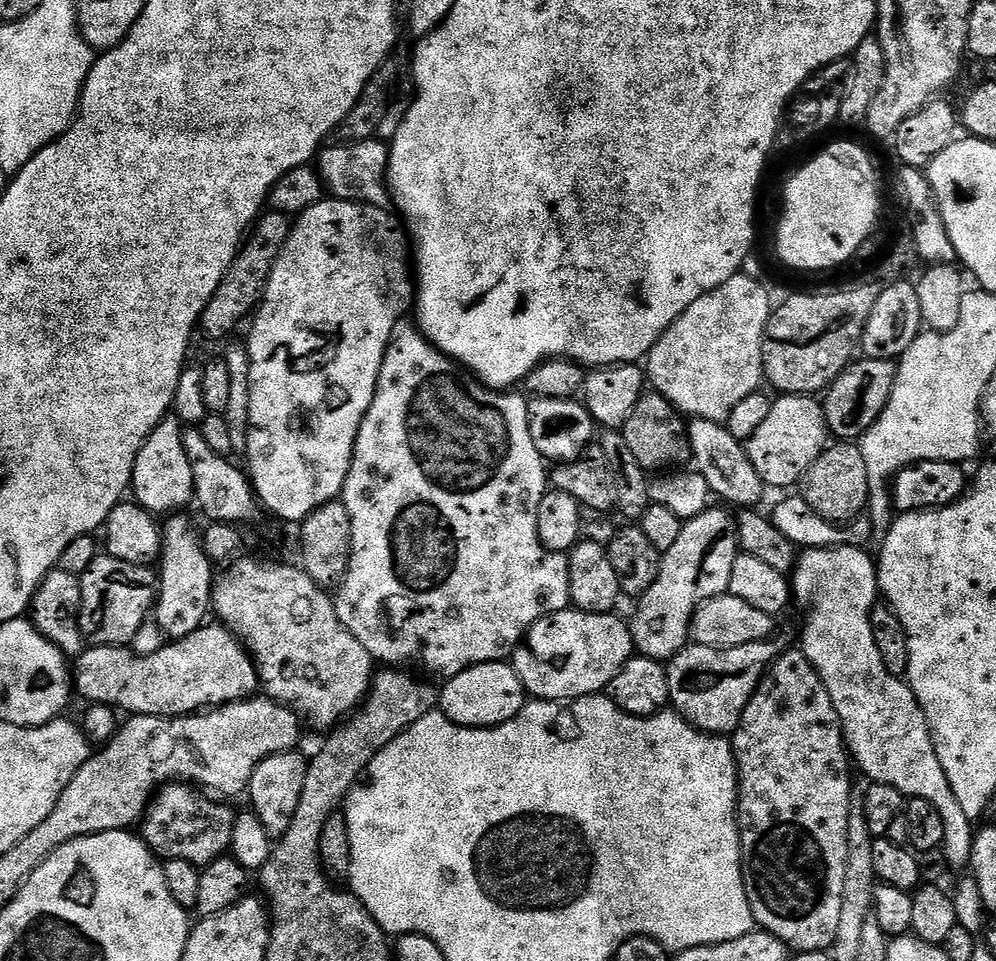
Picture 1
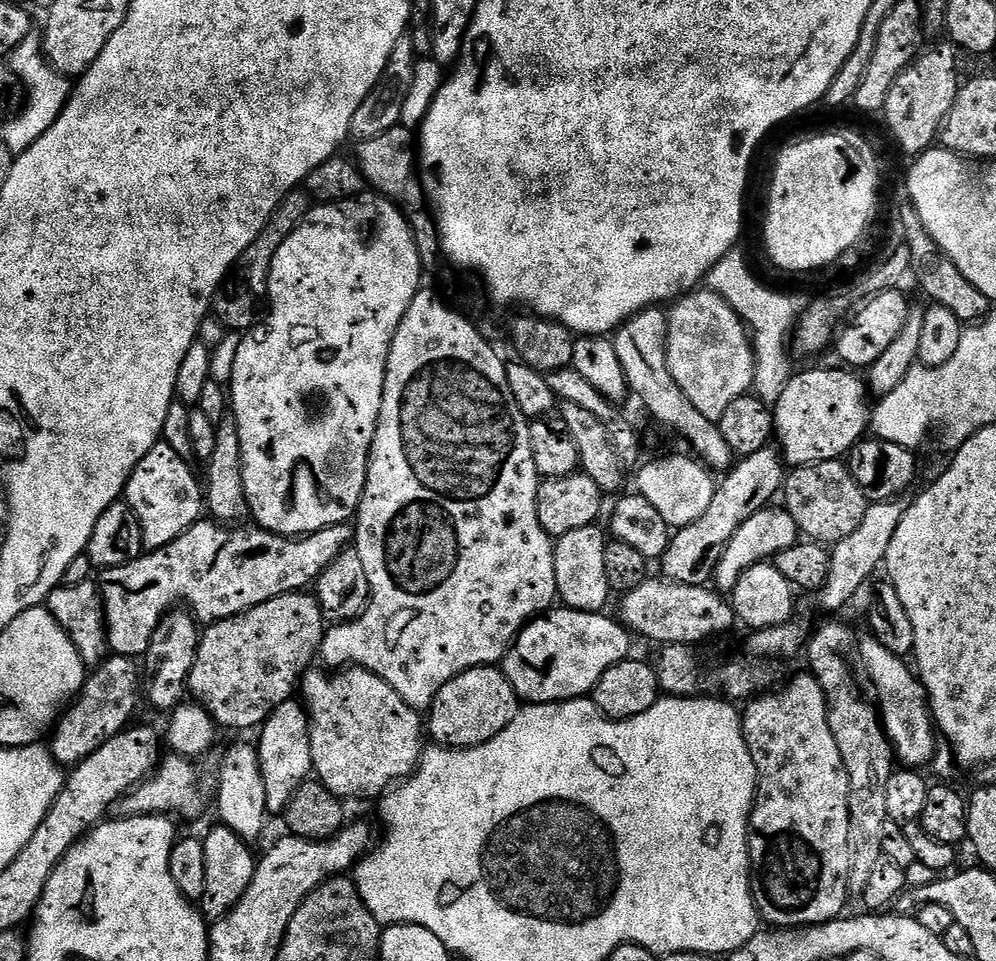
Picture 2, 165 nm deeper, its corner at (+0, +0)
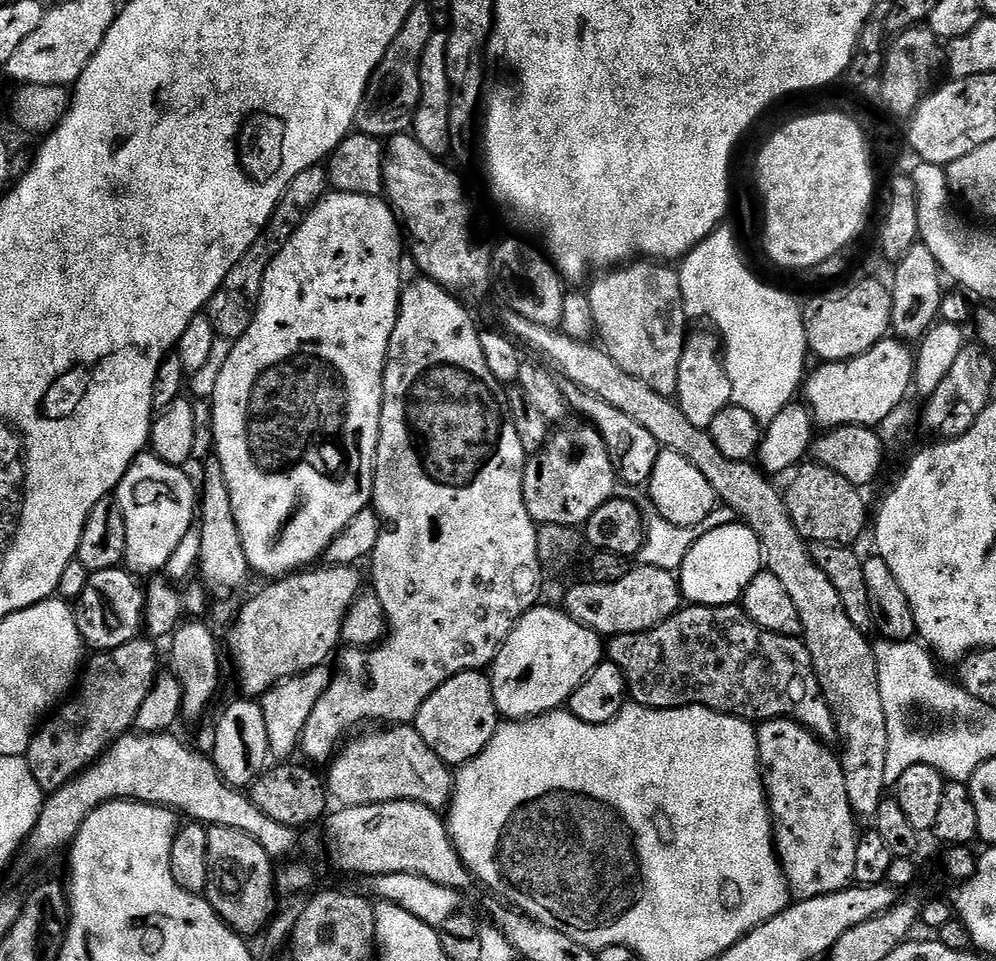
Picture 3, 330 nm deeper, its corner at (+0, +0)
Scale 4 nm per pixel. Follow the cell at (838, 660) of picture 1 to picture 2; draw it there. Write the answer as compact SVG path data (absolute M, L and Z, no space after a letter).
M868 634L861 644L859 641L858 656L859 652L860 660L864 663L873 686L876 687L875 699L878 701L878 711L884 722L884 732L888 735L889 743L892 744L895 759L901 765L913 770L931 765L932 757L938 751L936 745L938 732L934 727L928 694L924 690L924 685L920 683L917 673L909 665L908 669L904 665L907 663L901 657L886 650L886 646L882 646L882 642L878 642L875 635Z

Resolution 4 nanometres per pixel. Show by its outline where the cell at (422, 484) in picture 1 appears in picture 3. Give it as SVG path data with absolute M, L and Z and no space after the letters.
M415 278L403 285L400 294L400 312L396 315L394 334L390 334L388 357L384 363L384 401L382 402L382 418L380 419L380 437L378 450L372 473L372 502L380 519L378 546L374 546L370 557L372 564L372 584L376 597L382 602L384 617L388 620L388 634L374 648L345 647L339 653L340 669L335 669L330 686L322 698L310 710L310 718L306 718L306 726L300 735L299 751L304 752L303 759L313 765L327 765L336 756L341 747L344 735L351 728L364 724L367 720L381 720L384 726L411 725L415 721L418 710L422 710L422 702L438 690L450 678L463 672L479 672L487 669L495 660L500 647L514 630L514 626L531 608L537 607L540 587L544 584L546 573L540 567L538 556L538 525L530 518L524 501L522 482L524 481L524 465L526 455L521 439L515 429L515 423L509 412L505 385L490 372L486 357L479 341L481 329L472 321L473 313L465 308L456 297L451 296L438 282Z

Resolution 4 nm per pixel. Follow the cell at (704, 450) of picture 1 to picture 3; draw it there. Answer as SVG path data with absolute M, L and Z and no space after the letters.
M637 258L627 266L616 266L597 276L600 277L587 285L586 295L590 310L594 310L596 336L604 351L626 374L646 382L650 390L675 397L679 359L690 327L682 302L679 271L664 262Z

